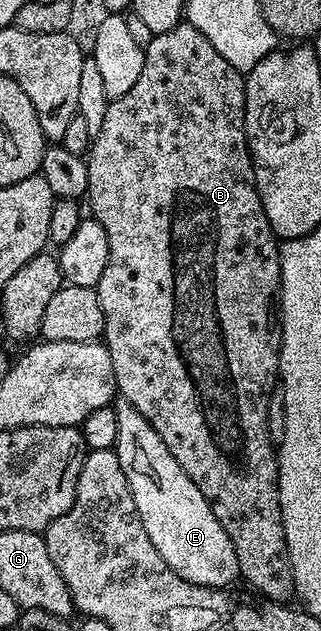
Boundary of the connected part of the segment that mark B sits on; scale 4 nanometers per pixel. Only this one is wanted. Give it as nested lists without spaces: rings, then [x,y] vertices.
[[[181,21],[170,31],[154,35],[150,40],[152,40],[151,43],[149,44],[147,42],[144,47],[146,53],[144,57],[144,69],[140,69],[140,77],[136,80],[136,85],[132,85],[132,89],[128,89],[128,93],[124,93],[124,97],[109,100],[107,112],[104,114],[104,123],[100,126],[98,135],[93,136],[88,158],[86,159],[88,181],[90,182],[88,200],[90,199],[90,207],[94,210],[91,212],[93,218],[98,219],[100,225],[104,225],[104,229],[108,233],[108,265],[104,265],[104,277],[100,277],[96,288],[100,297],[100,309],[104,309],[104,321],[106,322],[104,344],[108,353],[111,355],[112,368],[115,369],[117,394],[125,402],[135,407],[148,421],[148,425],[152,425],[152,429],[156,429],[156,433],[160,433],[160,441],[164,441],[164,445],[168,445],[168,453],[172,453],[172,457],[176,457],[180,469],[184,469],[184,473],[188,473],[188,477],[192,477],[196,489],[200,489],[200,493],[204,493],[204,497],[208,501],[212,513],[216,513],[216,521],[220,521],[224,533],[228,533],[228,541],[232,541],[232,549],[236,549],[239,576],[243,580],[246,578],[262,594],[259,596],[263,600],[272,603],[289,604],[291,602],[290,598],[293,600],[296,592],[294,590],[294,578],[292,577],[292,565],[288,557],[286,534],[284,533],[284,525],[282,524],[280,497],[278,496],[278,456],[276,454],[276,443],[275,440],[270,440],[270,394],[273,391],[275,394],[276,388],[280,383],[278,378],[278,353],[282,349],[282,328],[280,326],[279,316],[276,314],[276,300],[279,298],[280,288],[282,286],[282,266],[280,265],[280,243],[274,234],[272,225],[268,225],[268,217],[264,213],[264,205],[258,196],[258,186],[254,184],[254,160],[250,158],[250,147],[246,144],[246,80],[243,72],[232,69],[232,65],[228,65],[228,61],[224,61],[224,57],[220,57],[220,53],[216,53],[216,49],[212,49],[212,45],[208,45],[208,39],[206,36],[201,35],[200,29],[194,28],[190,22]]]

